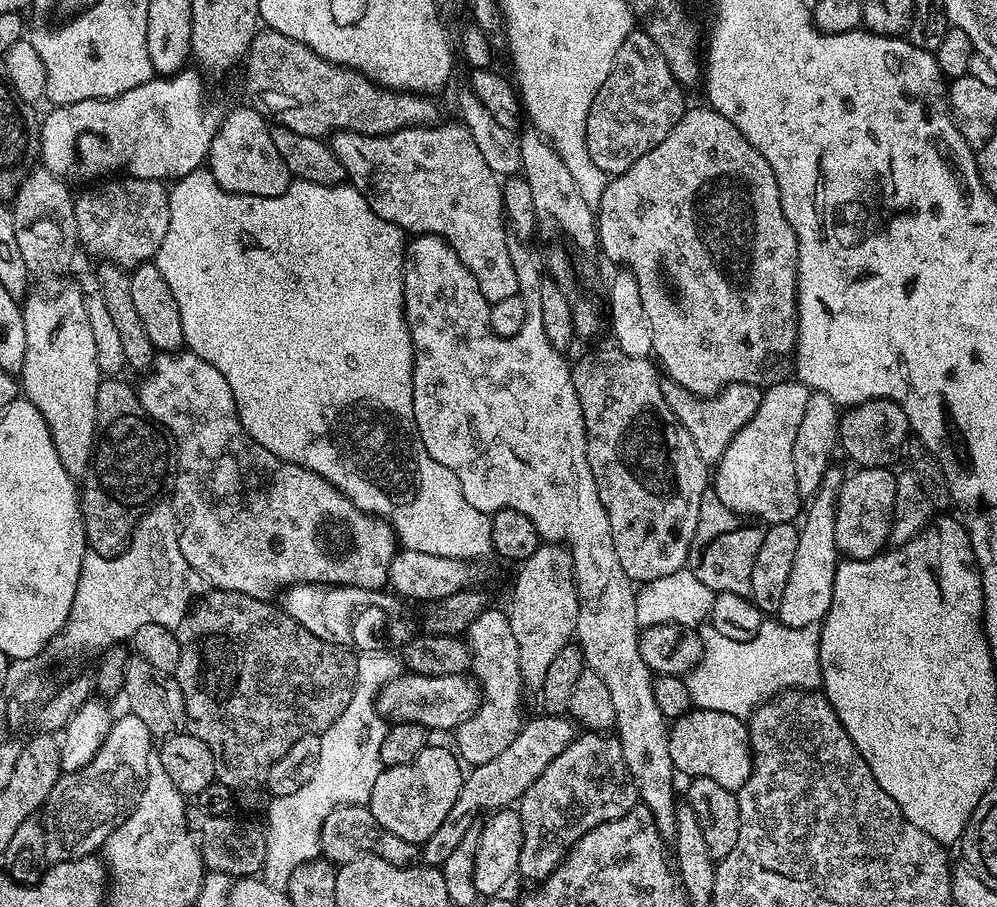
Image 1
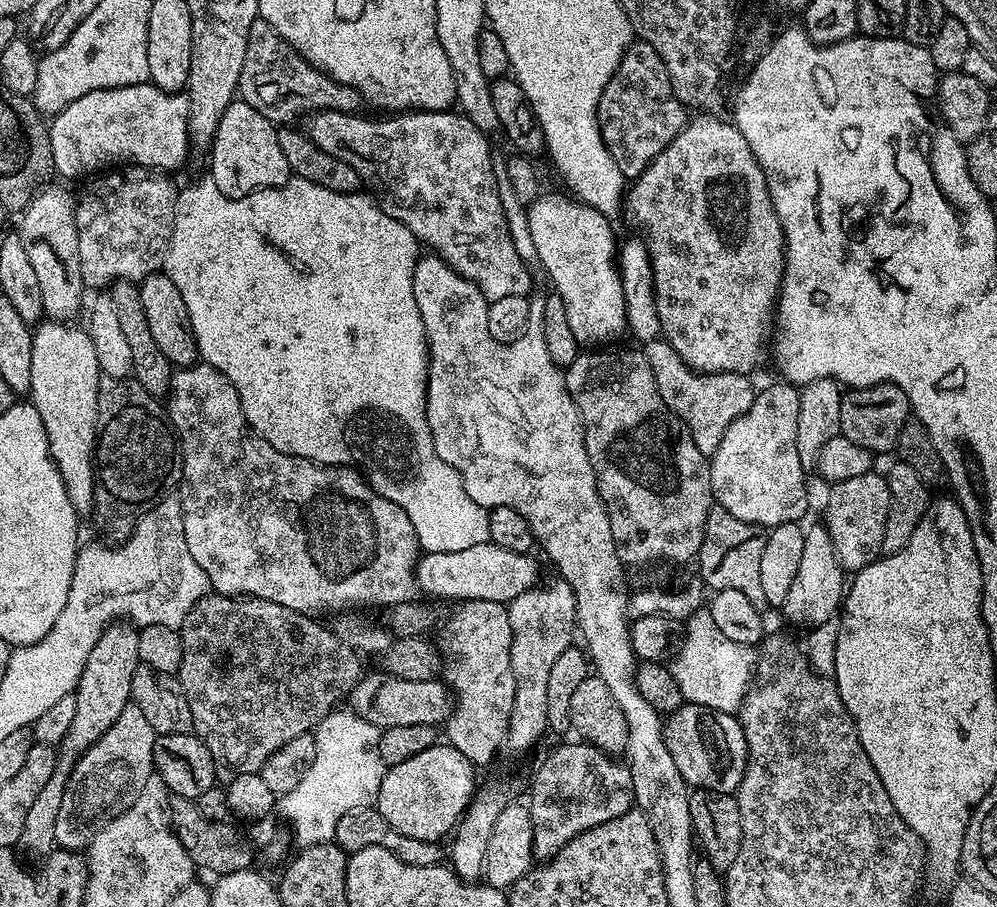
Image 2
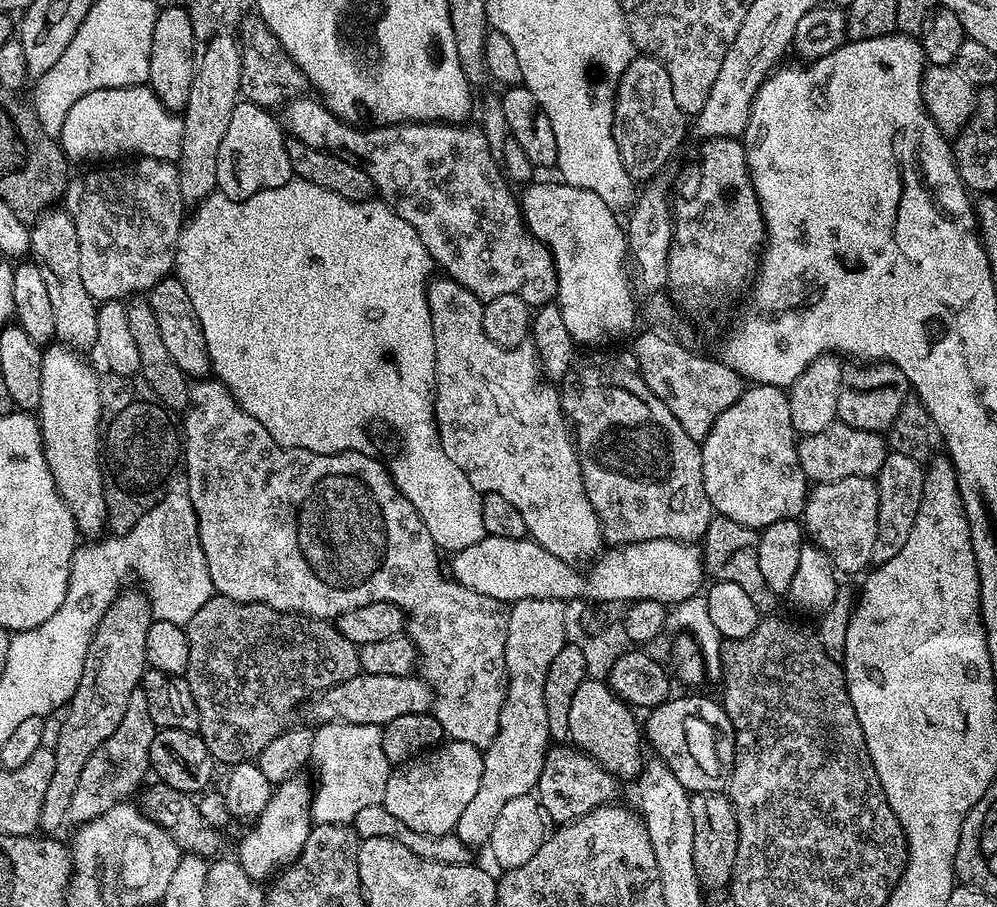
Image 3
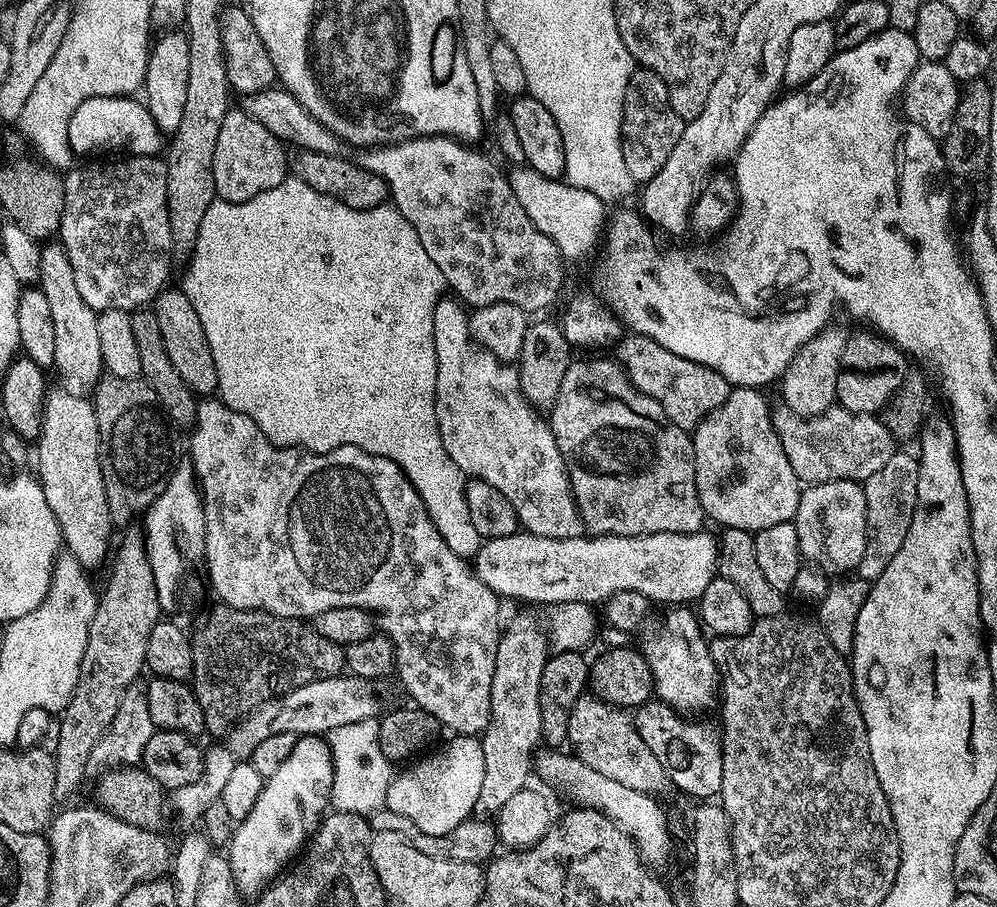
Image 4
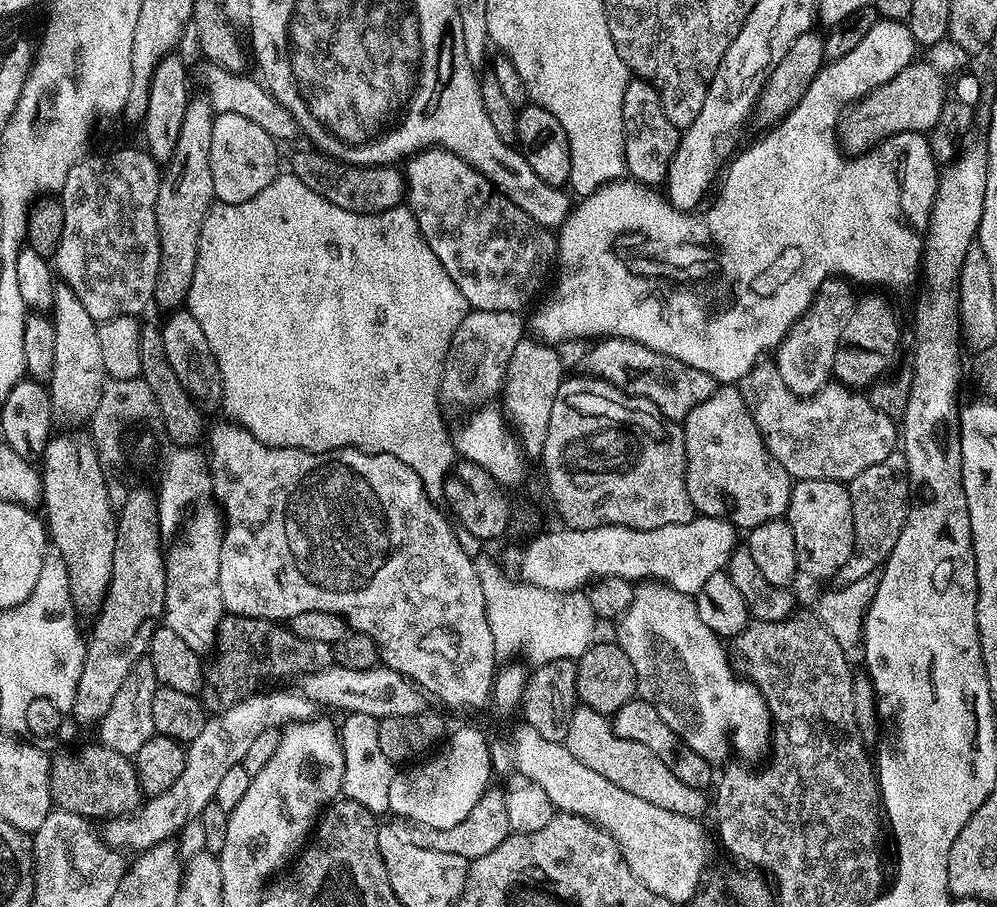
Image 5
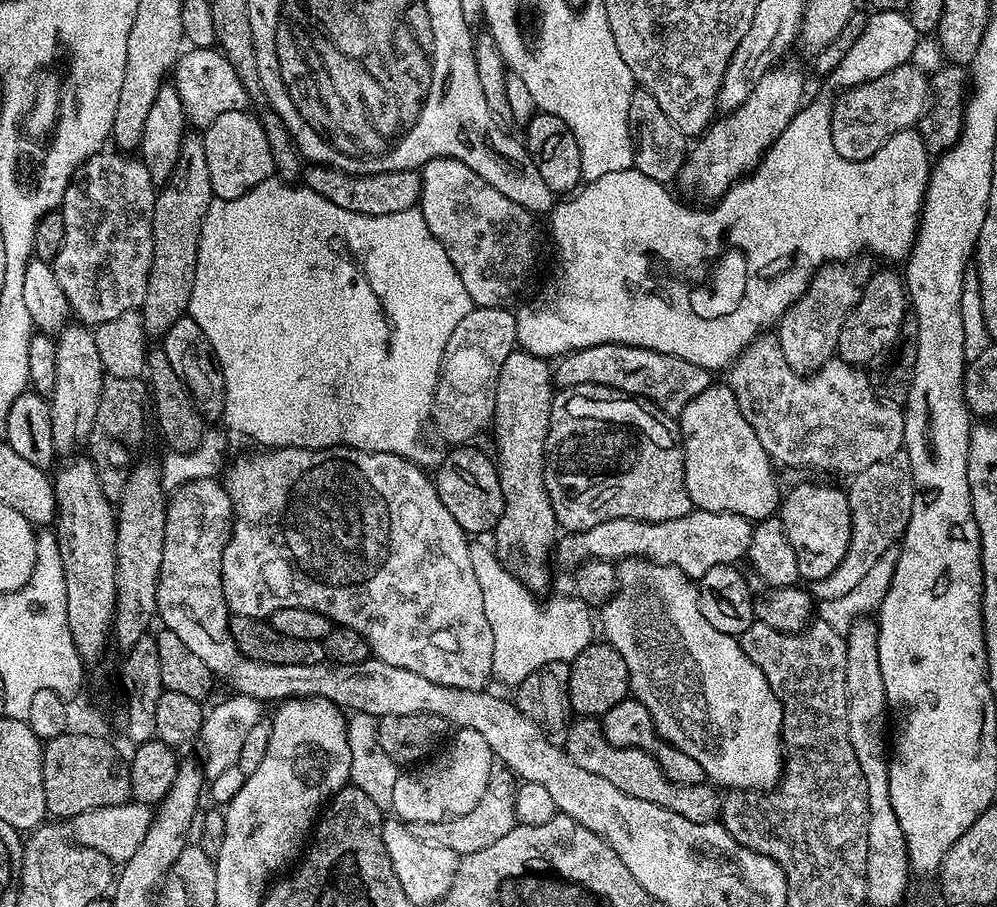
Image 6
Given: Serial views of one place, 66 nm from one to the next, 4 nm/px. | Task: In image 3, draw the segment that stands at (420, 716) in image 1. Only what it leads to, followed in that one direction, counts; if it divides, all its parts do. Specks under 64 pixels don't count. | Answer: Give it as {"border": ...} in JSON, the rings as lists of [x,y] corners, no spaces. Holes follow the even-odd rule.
{"border":[[[357,674],[341,684],[335,684],[306,704],[308,716],[321,724],[370,724],[383,726],[402,718],[402,714],[418,714],[431,709],[431,688],[420,679],[419,675],[391,676],[390,674]]]}

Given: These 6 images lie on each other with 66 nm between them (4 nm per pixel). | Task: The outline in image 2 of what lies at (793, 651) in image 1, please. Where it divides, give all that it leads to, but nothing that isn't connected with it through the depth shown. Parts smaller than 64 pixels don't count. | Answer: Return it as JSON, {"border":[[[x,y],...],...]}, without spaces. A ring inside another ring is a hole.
{"border":[[[707,610],[693,613],[686,620],[686,625],[688,629],[682,632],[684,645],[676,661],[670,664],[678,690],[682,690],[682,698],[689,704],[710,710],[735,713],[753,683],[754,669],[758,664],[757,653],[749,645],[730,642],[730,638],[726,638],[726,634],[714,626],[714,618]]]}

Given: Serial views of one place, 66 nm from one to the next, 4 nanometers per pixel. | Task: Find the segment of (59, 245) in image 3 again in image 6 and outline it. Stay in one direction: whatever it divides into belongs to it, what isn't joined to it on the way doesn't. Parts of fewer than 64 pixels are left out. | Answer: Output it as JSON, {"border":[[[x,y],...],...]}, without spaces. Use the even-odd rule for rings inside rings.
{"border":[[[72,322],[55,337],[58,362],[54,366],[54,390],[52,405],[52,437],[57,453],[76,452],[88,443],[88,435],[98,414],[99,398],[103,392],[106,373],[102,358],[98,358],[98,346],[94,346],[92,332],[79,323]]]}

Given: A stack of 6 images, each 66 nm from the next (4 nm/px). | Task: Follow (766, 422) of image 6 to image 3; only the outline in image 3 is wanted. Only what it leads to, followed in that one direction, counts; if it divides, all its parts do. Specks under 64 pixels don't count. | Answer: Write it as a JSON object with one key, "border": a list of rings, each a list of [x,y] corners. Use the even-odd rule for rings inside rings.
{"border":[[[839,422],[818,434],[803,437],[796,446],[805,476],[816,484],[829,484],[855,476],[875,477],[889,451],[885,437],[881,433],[858,430]]]}

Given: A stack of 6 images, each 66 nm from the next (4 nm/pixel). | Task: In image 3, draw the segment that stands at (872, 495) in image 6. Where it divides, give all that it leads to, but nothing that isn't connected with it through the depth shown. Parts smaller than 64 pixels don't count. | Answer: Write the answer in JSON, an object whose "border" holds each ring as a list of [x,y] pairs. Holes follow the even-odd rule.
{"border":[[[889,451],[882,462],[880,471],[874,477],[878,490],[878,534],[874,538],[873,565],[886,563],[898,554],[898,550],[902,550],[902,546],[906,546],[906,538],[910,538],[910,529],[914,527],[914,518],[918,518],[924,474],[921,461],[906,458],[906,454]]]}

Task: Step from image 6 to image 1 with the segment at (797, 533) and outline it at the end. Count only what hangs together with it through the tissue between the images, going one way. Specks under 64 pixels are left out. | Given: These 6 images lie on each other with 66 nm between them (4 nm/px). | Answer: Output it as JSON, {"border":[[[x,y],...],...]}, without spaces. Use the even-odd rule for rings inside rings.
{"border":[[[857,467],[856,473],[845,475],[840,493],[836,499],[836,517],[834,518],[834,538],[836,546],[849,560],[869,560],[885,551],[889,543],[888,535],[892,529],[894,510],[894,490],[896,489],[897,473],[891,467],[862,468]]]}

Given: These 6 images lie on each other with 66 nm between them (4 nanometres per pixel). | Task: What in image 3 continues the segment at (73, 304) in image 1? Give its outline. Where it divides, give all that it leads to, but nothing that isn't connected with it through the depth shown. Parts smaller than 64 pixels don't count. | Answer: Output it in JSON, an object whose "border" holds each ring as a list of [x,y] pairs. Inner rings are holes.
{"border":[[[59,343],[43,349],[40,357],[42,374],[42,398],[38,409],[40,421],[39,447],[44,448],[42,463],[50,470],[56,483],[58,494],[70,510],[76,523],[76,531],[81,537],[96,538],[105,531],[108,522],[106,498],[103,496],[102,429],[100,427],[100,381],[98,373],[83,360],[83,355]]]}

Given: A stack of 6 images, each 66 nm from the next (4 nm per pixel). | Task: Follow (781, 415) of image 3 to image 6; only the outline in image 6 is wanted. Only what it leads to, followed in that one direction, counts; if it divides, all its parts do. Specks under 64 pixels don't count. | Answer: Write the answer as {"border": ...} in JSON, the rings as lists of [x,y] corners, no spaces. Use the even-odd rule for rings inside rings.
{"border":[[[727,383],[709,384],[702,394],[698,394],[698,398],[688,403],[678,418],[678,435],[684,445],[684,477],[693,509],[701,512],[729,512],[753,522],[777,515],[782,488],[776,485],[776,476],[772,473],[774,461],[762,442],[758,442],[758,434],[754,434],[750,422],[746,422]]]}

